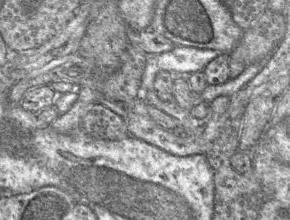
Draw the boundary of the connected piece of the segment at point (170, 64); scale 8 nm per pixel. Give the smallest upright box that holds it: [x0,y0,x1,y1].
[142,45,221,91]

